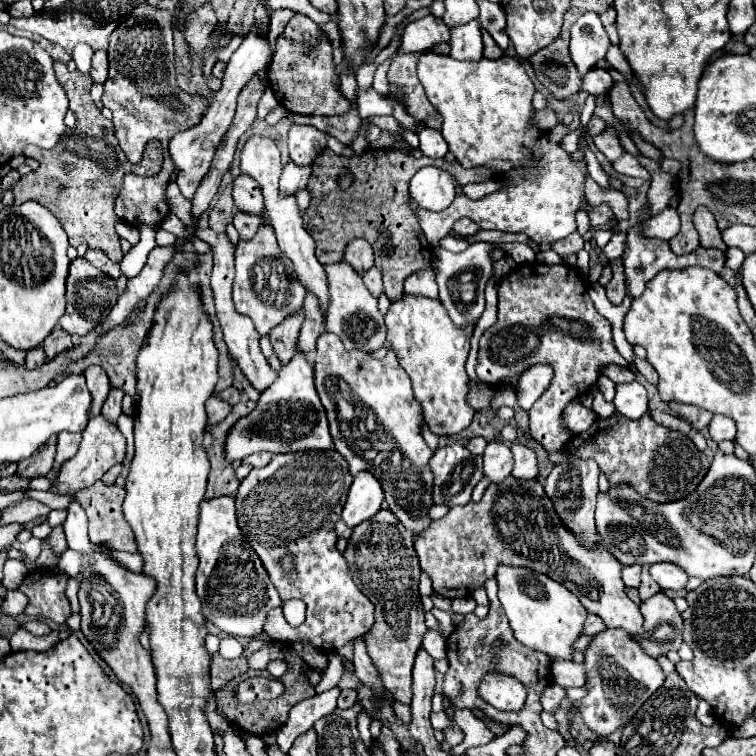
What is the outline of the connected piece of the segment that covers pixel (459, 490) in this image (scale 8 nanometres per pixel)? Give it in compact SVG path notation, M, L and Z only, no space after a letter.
M454 442L438 448L430 460L434 472L434 504L468 504L474 486L484 478L482 456L466 452L466 446Z

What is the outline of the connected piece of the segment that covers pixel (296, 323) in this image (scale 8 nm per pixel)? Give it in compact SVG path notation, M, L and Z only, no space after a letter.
M298 310L298 312L294 312L294 316L288 316L282 324L272 328L272 332L270 332L270 342L274 346L274 354L284 364L288 360L292 360L292 356L296 354L296 340L298 340L302 322L304 322L304 312Z

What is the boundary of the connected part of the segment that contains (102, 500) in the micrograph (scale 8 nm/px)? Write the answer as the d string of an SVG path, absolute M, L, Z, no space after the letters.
M102 480L76 494L88 516L88 536L92 542L108 544L116 550L136 552L134 534L122 516L122 502L126 490L120 486L106 486Z

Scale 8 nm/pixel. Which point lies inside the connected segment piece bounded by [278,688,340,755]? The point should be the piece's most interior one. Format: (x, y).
(302, 717)

